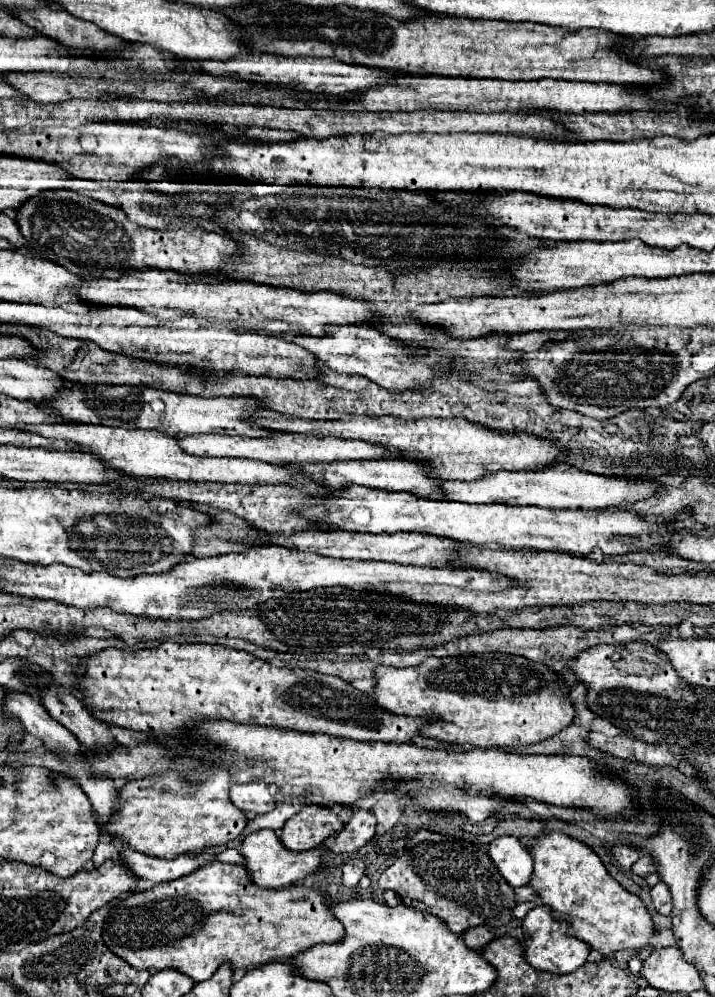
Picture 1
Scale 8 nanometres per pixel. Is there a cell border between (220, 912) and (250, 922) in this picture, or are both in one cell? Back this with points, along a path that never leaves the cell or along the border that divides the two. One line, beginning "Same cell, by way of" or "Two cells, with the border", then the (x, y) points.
Same cell, by way of (235, 920)

